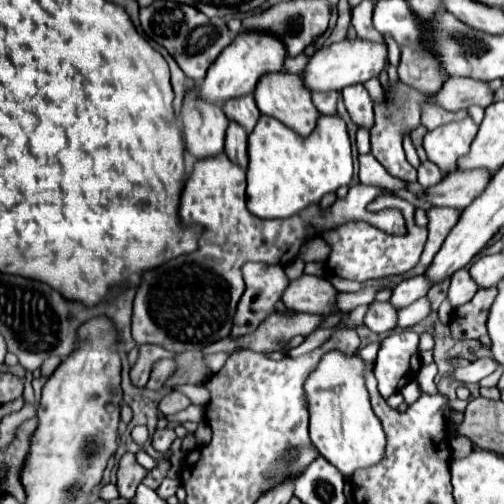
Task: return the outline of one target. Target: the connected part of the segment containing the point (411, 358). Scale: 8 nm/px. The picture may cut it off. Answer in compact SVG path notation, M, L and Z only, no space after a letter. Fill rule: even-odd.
M396 330L386 336L374 364L374 376L382 398L390 398L408 382L416 380L420 366L418 334L414 330Z

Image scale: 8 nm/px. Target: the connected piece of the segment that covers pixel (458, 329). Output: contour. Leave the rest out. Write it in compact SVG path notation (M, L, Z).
M478 290L478 294L464 306L454 310L450 322L450 334L454 340L476 340L486 334L486 318L496 290Z

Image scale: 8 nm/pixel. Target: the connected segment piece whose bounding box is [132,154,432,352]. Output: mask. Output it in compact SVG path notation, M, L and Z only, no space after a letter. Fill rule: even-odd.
M220 154L216 158L206 158L198 160L194 164L194 170L190 178L184 184L182 198L180 198L180 222L184 228L190 228L198 224L202 228L202 234L198 238L198 250L192 254L178 256L158 268L152 268L142 274L140 286L136 288L136 298L134 298L134 314L132 314L132 338L136 344L158 344L170 352L188 352L188 350L202 350L204 346L218 342L232 332L232 322L236 314L236 306L240 302L240 296L244 292L244 280L240 276L240 266L244 262L266 262L266 264L288 264L296 258L300 246L304 244L306 236L316 236L322 232L322 228L334 228L340 226L348 220L360 220L366 216L366 206L380 194L394 194L400 196L414 206L425 205L425 210L432 207L431 204L420 200L414 193L408 190L386 190L380 186L366 186L366 184L356 184L350 186L350 192L346 198L336 200L326 212L322 212L318 206L310 206L308 210L292 216L292 218L282 218L282 220L262 220L256 218L254 214L248 212L246 208L246 172L240 170L240 166L232 164L226 154ZM294 248L294 256L288 258L286 254Z

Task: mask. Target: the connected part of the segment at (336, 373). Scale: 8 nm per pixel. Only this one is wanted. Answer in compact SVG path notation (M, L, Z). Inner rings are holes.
M326 352L318 368L308 376L304 390L308 394L310 410L310 440L332 466L340 470L344 478L350 478L356 470L376 466L384 460L386 434L376 418L368 390L364 386L364 364L354 356Z

